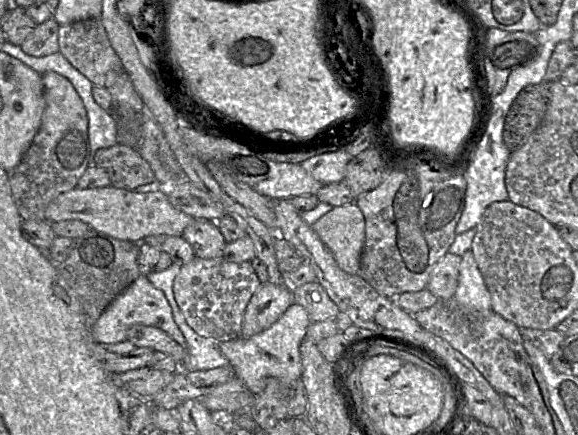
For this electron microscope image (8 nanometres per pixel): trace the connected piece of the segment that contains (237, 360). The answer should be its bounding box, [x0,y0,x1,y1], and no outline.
[219,302,310,395]

